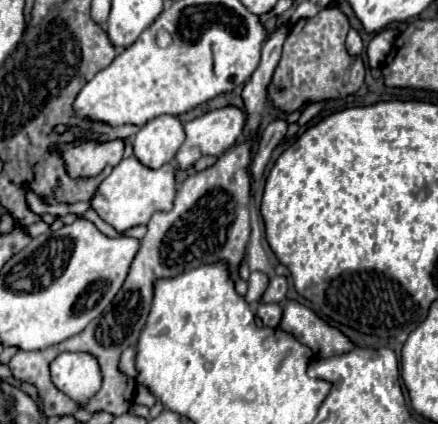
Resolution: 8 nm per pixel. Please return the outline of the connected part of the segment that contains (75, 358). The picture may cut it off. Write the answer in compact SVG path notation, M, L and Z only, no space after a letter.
M62 352L50 364L52 384L84 408L102 388L102 372L90 352Z

